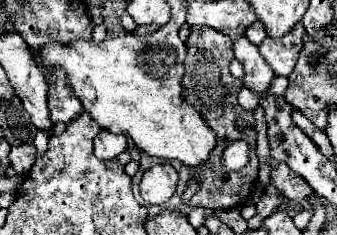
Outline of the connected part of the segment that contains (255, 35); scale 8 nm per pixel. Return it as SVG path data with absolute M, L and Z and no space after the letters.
M255 21L255 23L245 31L245 37L247 37L251 43L259 45L259 43L267 37L267 31L265 31L265 27L259 25L259 21Z

